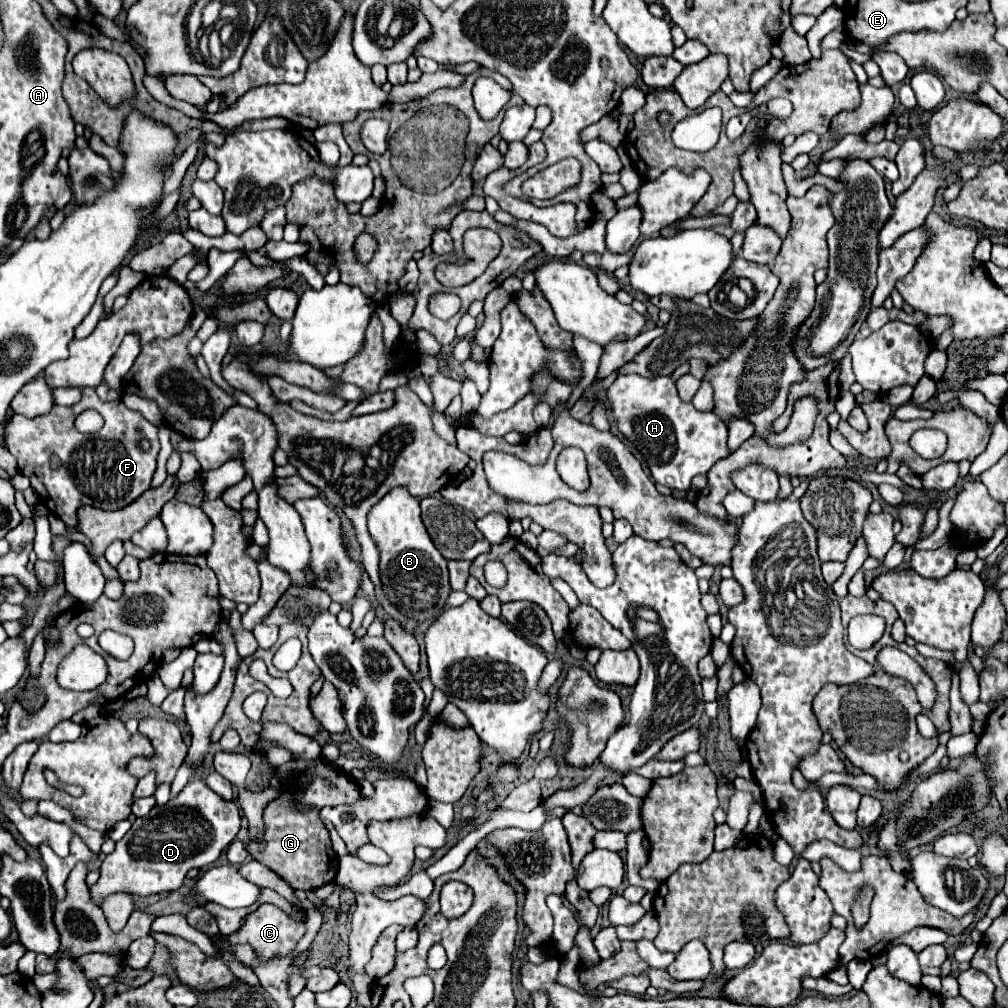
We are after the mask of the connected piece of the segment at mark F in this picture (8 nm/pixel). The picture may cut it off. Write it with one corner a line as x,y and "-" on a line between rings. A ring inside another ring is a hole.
84,388
82,400
74,406
54,406
48,414
42,414
36,418
26,418
22,414
14,414
6,424
6,446
18,462
18,470
30,478
30,484
36,490
40,502
52,514
56,514
68,528
76,526
76,510
82,504
90,504
90,506
96,506
102,510
120,510
120,508
128,506
130,502
134,502
144,490
150,488
152,476
156,472
156,456
160,452
158,428
152,422
148,422
140,412
126,408
122,400
114,400
114,402
98,400
94,388
-
88,408
98,410
104,418
104,426
96,434
82,434
74,428
76,416
-
140,438
149,440
151,448
148,450
148,454
144,454
138,448
-
52,452
62,460
62,468
58,468
58,470
50,470
50,466
48,466
48,456
-
34,476
40,480
40,486
34,484

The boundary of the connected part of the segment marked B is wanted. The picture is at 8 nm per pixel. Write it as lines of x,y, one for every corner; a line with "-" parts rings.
404,488
388,492
368,514
368,532
380,550
380,582
388,602
416,622
434,620
452,592
444,556
432,544
420,518
420,500

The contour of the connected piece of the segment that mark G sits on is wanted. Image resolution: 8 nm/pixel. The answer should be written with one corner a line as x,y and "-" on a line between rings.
282,794
280,798
268,804
264,812
264,822
266,822
264,844
258,844
250,850
254,860
272,868
296,890
298,888
316,890
324,884
334,882
336,870
338,870
338,858
332,850
328,828
318,818
318,810
310,810
302,814
296,808
292,808
290,798

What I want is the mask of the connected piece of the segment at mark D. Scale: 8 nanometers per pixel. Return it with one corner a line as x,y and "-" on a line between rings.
192,780
164,806
154,806
148,816
136,818
126,836
116,842
116,850
100,864
100,878
90,886
96,906
114,892
150,896
178,890
190,868
210,866
240,830
240,812
232,800
214,794
204,780

